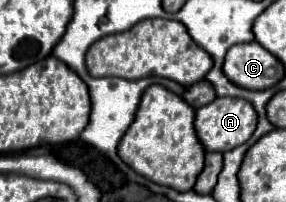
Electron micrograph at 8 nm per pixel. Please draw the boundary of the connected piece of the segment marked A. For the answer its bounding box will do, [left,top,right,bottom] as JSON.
[194,97,256,153]

